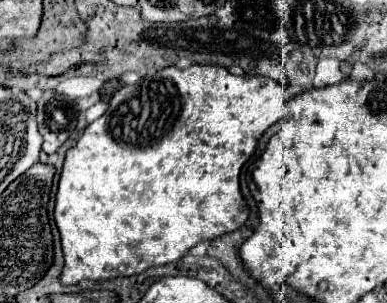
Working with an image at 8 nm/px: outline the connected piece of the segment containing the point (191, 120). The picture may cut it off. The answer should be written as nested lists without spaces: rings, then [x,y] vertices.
[[[191,65],[189,69],[177,69],[177,67],[165,67],[161,71],[145,75],[135,85],[121,87],[109,101],[107,111],[85,127],[83,135],[79,137],[77,145],[71,147],[65,155],[59,189],[57,189],[57,203],[55,203],[55,223],[61,233],[63,253],[65,253],[65,269],[61,275],[63,285],[75,285],[83,279],[101,281],[101,279],[113,279],[113,277],[129,277],[147,271],[149,267],[175,263],[181,257],[189,253],[191,247],[205,239],[215,239],[225,233],[237,231],[243,227],[243,223],[249,217],[249,207],[241,195],[239,189],[239,171],[245,165],[245,161],[253,155],[259,137],[265,133],[267,127],[277,123],[283,117],[283,105],[287,101],[287,93],[281,87],[281,83],[269,79],[269,77],[249,77],[249,75],[231,75],[227,69],[219,65]]]

